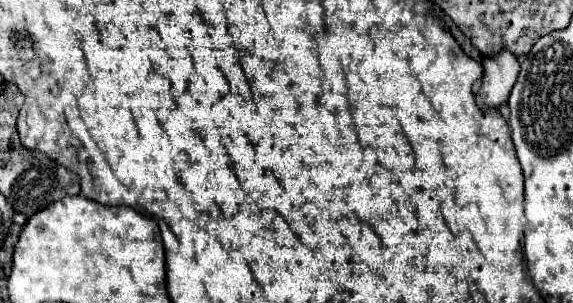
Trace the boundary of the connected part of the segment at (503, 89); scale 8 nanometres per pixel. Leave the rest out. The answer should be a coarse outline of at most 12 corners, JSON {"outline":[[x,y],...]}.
{"outline":[[512,52],[486,58],[476,104],[508,104],[520,64]]}

